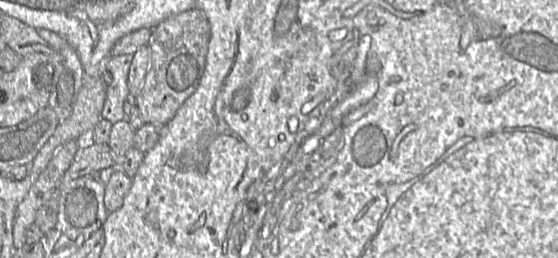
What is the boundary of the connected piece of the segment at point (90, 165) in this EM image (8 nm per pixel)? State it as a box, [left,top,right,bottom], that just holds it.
[65,140,116,179]

